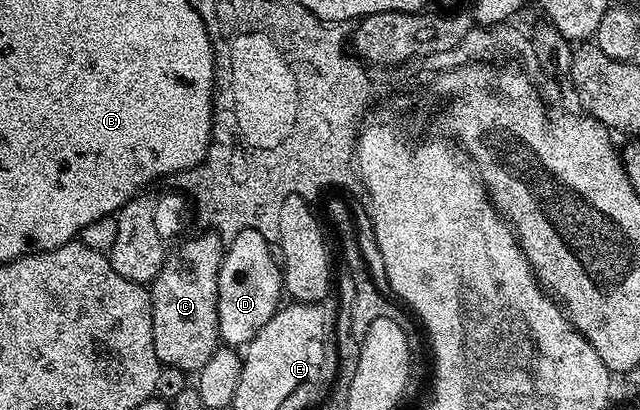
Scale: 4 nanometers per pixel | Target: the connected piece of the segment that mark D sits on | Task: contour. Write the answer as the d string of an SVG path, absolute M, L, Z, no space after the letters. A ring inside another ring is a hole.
M244 230L228 239L221 255L217 285L220 341L229 348L248 346L259 328L279 309L280 298L283 298L283 270L269 241L254 230Z

